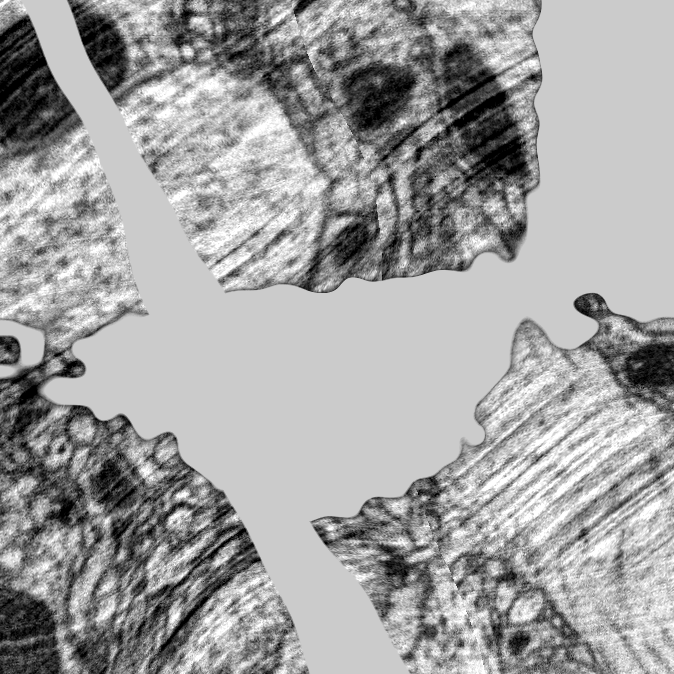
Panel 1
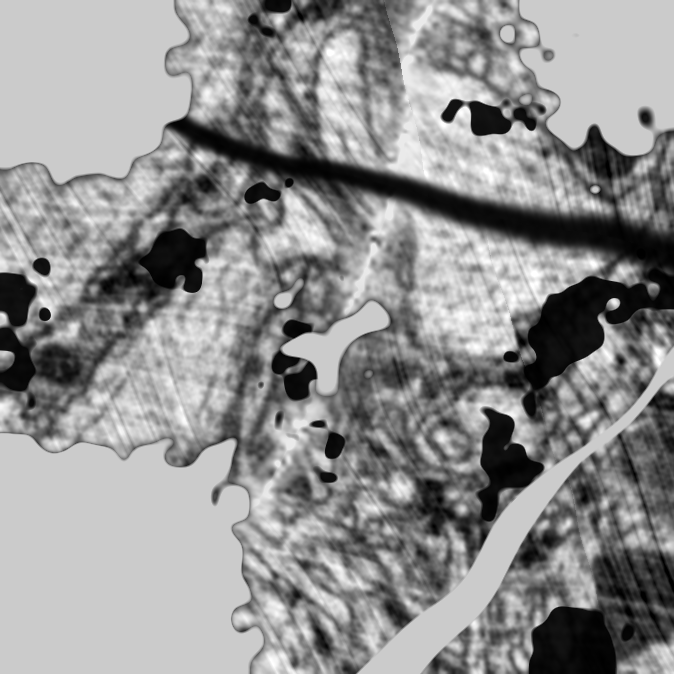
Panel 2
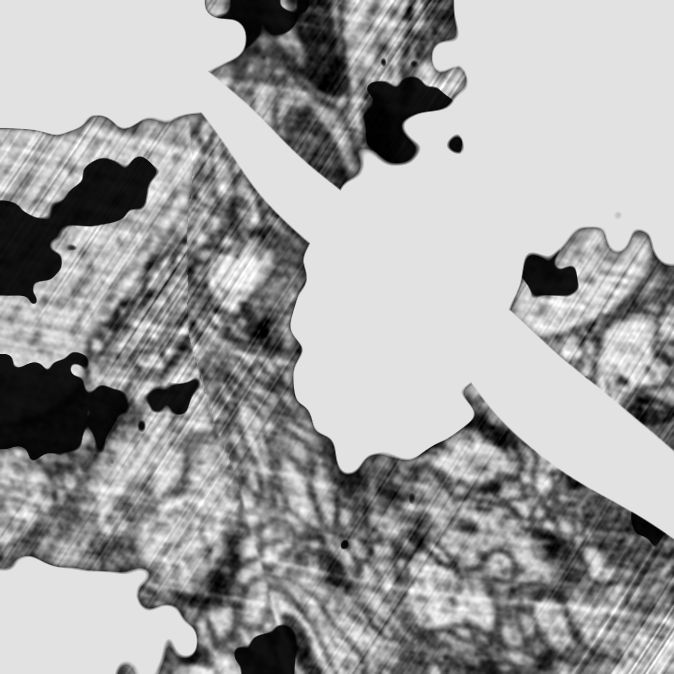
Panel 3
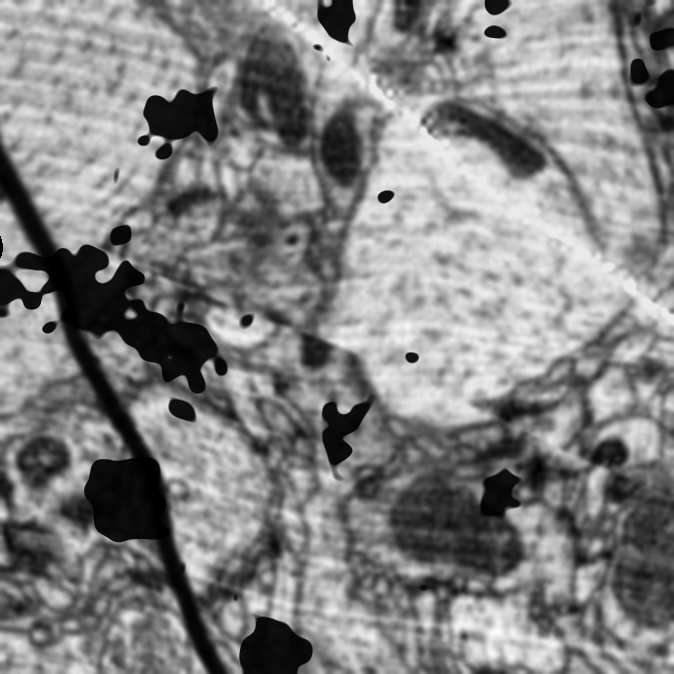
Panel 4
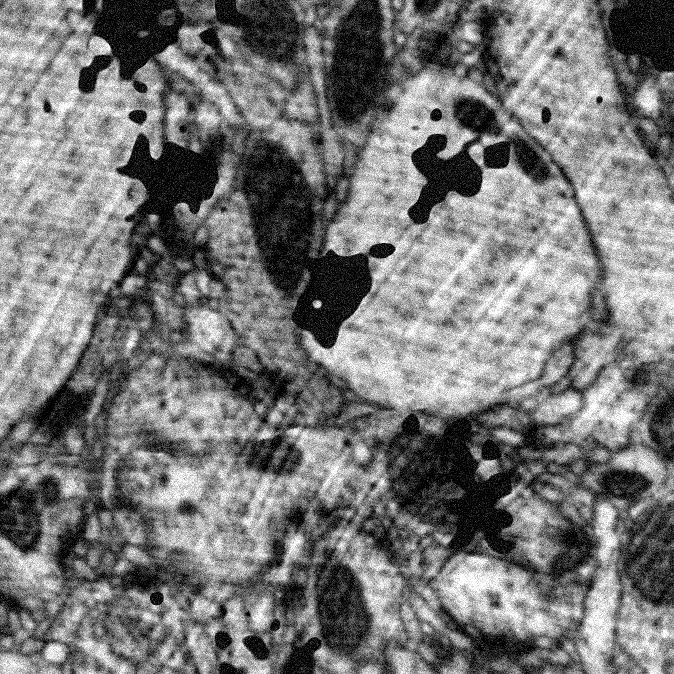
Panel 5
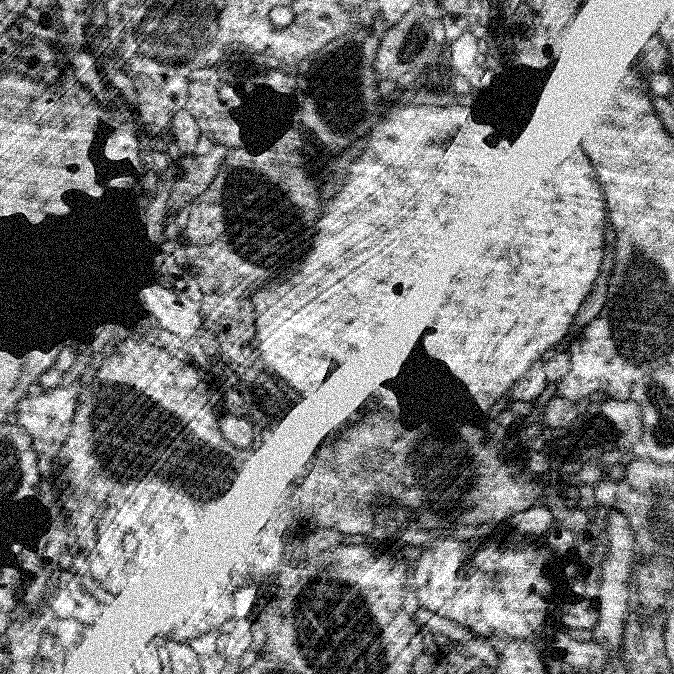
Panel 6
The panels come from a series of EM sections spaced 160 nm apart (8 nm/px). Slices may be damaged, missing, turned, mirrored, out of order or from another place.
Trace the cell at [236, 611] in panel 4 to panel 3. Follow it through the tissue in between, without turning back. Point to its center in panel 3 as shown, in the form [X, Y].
[251, 612]

